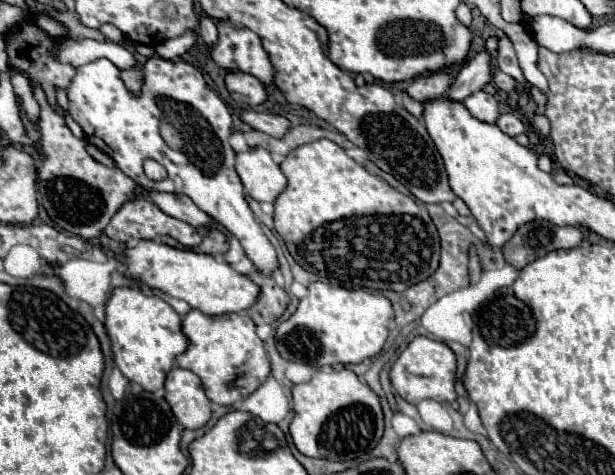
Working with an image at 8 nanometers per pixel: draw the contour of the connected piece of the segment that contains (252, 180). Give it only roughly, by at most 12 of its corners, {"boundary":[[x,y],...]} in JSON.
{"boundary":[[265,148],[237,154],[247,196],[275,202],[287,178]]}

